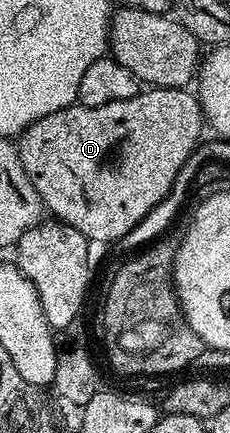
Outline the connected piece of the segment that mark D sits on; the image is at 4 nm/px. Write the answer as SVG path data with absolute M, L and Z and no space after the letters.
M149 87L139 91L131 99L105 103L102 107L87 107L80 103L74 103L67 108L51 112L51 114L45 115L43 119L36 120L31 127L25 129L17 139L17 146L20 162L23 163L23 169L27 172L27 177L31 179L32 186L35 187L42 206L48 212L50 210L52 212L50 214L54 218L61 220L65 225L75 227L90 242L111 241L111 243L115 243L123 238L129 230L133 229L137 223L141 222L149 211L166 197L166 193L170 191L177 173L179 173L193 150L200 144L201 138L199 137L202 131L205 131L204 113L201 109L201 102L194 92L186 88Z

